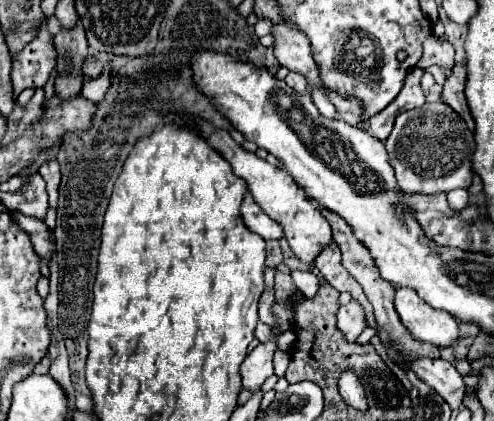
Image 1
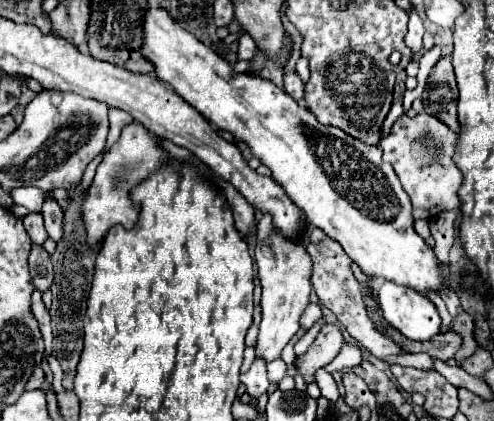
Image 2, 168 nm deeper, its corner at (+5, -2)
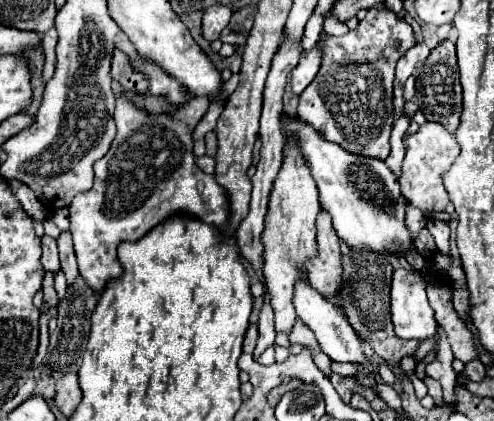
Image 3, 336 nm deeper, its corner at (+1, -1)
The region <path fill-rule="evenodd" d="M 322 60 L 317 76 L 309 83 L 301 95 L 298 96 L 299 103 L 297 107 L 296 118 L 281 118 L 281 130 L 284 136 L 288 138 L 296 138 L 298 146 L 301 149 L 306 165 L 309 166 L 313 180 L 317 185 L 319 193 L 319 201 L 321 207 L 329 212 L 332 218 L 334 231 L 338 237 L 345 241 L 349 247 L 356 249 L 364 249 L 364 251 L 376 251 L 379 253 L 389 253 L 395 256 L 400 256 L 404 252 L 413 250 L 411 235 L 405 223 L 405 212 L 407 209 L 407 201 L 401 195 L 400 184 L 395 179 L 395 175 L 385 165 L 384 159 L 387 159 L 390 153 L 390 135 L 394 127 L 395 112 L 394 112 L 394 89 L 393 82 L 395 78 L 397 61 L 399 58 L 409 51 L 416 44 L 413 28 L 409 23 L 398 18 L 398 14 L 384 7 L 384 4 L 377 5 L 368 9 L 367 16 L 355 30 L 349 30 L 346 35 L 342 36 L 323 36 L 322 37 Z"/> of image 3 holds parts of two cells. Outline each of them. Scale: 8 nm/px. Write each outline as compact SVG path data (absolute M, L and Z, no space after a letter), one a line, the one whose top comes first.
M384 4L368 9L367 16L355 30L342 36L322 37L322 60L317 76L298 96L296 118L311 125L327 141L337 143L353 156L387 159L390 153L390 135L394 127L394 89L397 61L416 44L413 28L398 18L398 14L384 7Z
M281 118L281 130L284 136L296 138L306 165L309 166L313 180L317 185L321 207L329 212L334 231L349 247L376 251L400 256L404 252L413 250L411 235L405 223L407 201L401 195L400 184L395 175L385 165L384 160L369 157L353 156L343 148L325 140L311 125L306 125L300 118Z

